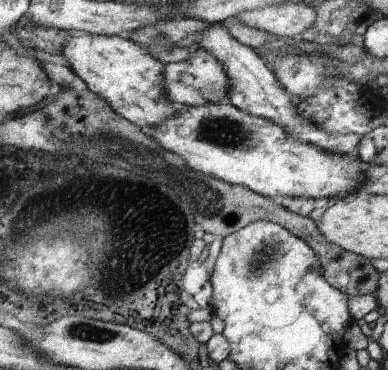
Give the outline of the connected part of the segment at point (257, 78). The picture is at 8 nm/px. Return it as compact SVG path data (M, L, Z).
M215 22L209 29L203 31L200 47L205 47L213 55L219 57L223 67L227 67L227 75L231 75L231 91L229 91L230 102L259 117L267 117L275 123L281 123L291 131L291 135L298 139L315 143L323 151L335 151L335 153L352 153L358 151L363 136L359 134L349 135L331 135L327 131L321 131L315 123L305 123L303 117L297 111L297 103L291 99L290 93L273 75L272 69L260 58L252 47L242 45L221 25L221 22Z

